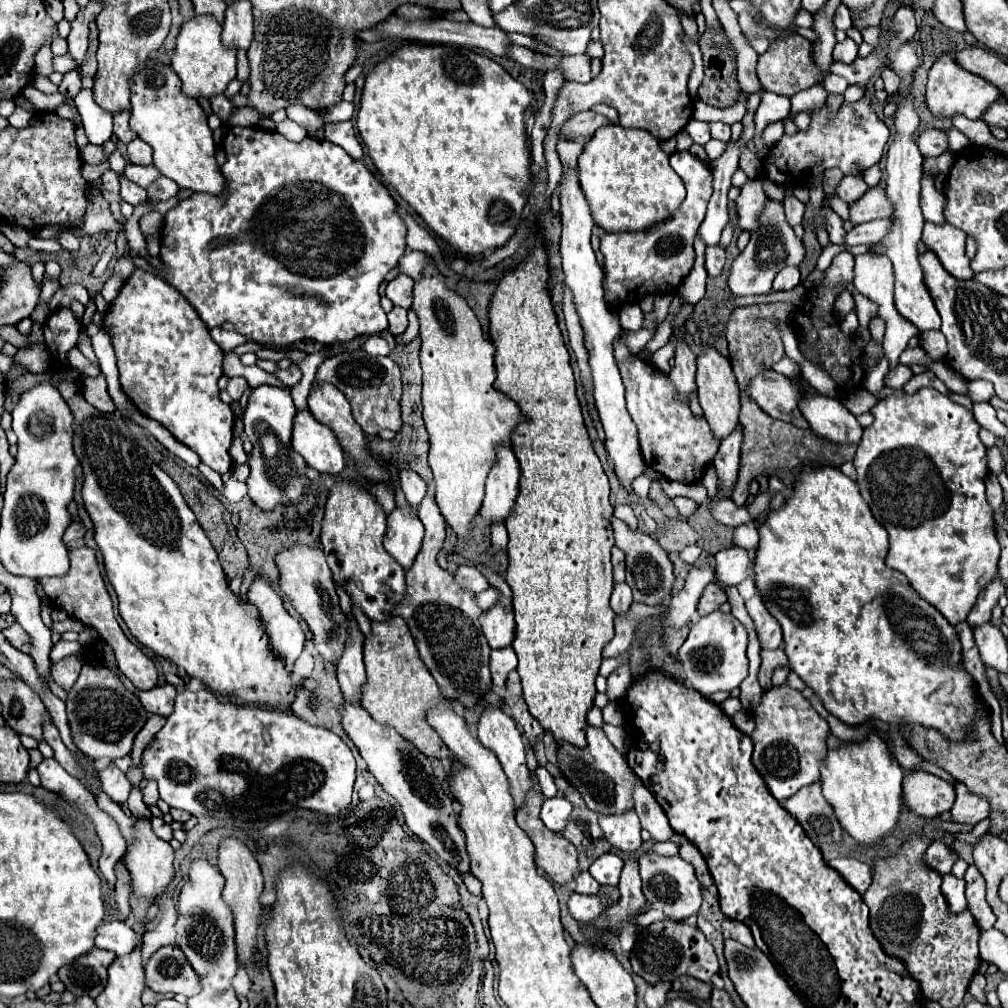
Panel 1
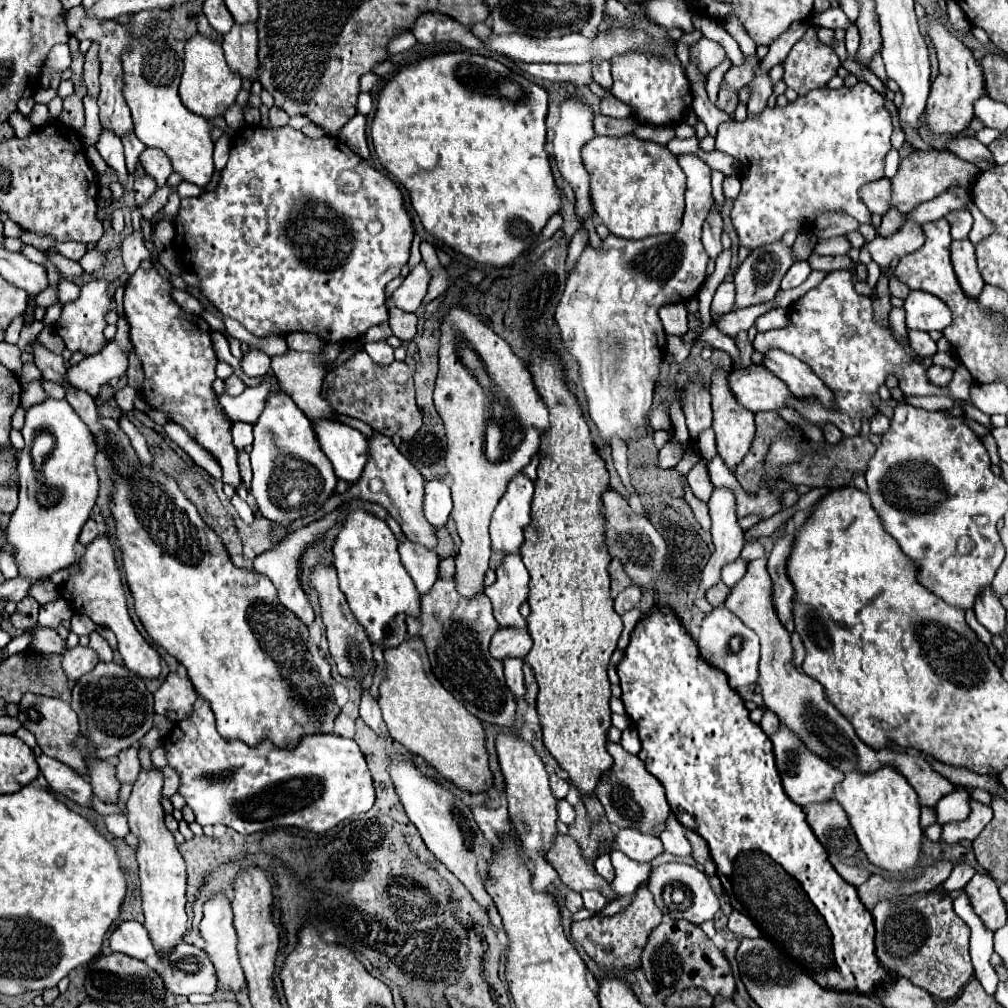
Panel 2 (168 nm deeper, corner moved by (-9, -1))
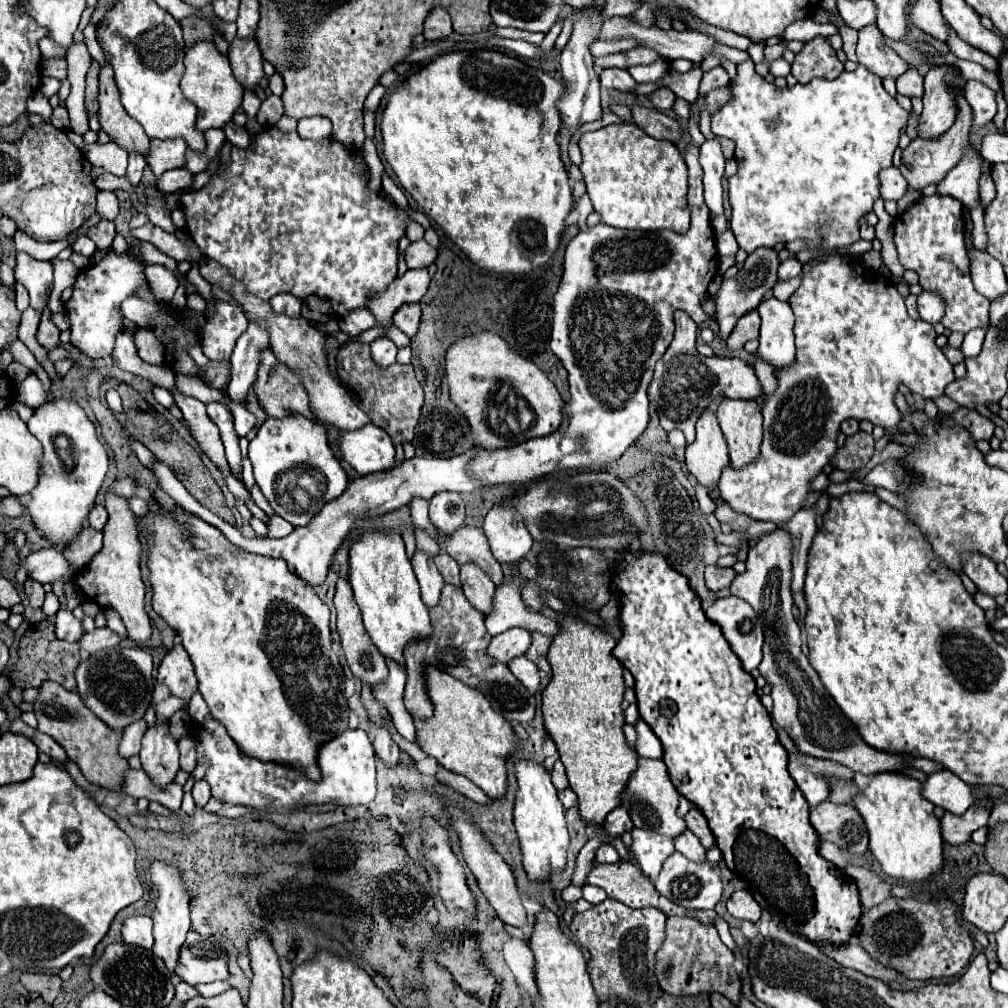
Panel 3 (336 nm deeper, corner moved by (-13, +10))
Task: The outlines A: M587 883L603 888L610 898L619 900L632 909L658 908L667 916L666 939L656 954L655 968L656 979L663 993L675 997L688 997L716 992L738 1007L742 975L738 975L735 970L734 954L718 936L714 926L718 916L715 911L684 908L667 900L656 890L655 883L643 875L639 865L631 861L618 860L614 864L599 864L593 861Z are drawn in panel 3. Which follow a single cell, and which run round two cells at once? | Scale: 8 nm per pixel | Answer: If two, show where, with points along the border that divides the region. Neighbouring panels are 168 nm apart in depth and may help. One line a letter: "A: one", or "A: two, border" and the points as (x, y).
A: two, border (667, 917), (688, 915), (701, 923), (713, 925)

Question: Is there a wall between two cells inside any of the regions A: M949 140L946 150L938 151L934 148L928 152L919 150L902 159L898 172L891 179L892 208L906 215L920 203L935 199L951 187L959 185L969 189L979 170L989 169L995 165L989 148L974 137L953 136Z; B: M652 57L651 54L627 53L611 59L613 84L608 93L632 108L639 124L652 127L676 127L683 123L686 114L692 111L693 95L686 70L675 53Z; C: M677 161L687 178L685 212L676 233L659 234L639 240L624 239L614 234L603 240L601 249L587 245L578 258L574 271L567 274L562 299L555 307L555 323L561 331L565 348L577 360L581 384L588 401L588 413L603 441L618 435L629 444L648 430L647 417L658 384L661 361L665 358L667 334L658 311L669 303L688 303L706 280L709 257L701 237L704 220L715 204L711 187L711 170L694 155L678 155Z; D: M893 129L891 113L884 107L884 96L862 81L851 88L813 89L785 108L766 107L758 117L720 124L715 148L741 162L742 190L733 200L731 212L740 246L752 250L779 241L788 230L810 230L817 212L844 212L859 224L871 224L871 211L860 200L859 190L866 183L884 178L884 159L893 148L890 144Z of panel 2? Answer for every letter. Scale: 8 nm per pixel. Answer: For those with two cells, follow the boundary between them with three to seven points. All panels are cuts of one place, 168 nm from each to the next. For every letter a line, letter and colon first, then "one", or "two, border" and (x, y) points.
A: two, border (946, 150), (964, 160), (972, 162), (979, 169)
B: one
C: one
D: one

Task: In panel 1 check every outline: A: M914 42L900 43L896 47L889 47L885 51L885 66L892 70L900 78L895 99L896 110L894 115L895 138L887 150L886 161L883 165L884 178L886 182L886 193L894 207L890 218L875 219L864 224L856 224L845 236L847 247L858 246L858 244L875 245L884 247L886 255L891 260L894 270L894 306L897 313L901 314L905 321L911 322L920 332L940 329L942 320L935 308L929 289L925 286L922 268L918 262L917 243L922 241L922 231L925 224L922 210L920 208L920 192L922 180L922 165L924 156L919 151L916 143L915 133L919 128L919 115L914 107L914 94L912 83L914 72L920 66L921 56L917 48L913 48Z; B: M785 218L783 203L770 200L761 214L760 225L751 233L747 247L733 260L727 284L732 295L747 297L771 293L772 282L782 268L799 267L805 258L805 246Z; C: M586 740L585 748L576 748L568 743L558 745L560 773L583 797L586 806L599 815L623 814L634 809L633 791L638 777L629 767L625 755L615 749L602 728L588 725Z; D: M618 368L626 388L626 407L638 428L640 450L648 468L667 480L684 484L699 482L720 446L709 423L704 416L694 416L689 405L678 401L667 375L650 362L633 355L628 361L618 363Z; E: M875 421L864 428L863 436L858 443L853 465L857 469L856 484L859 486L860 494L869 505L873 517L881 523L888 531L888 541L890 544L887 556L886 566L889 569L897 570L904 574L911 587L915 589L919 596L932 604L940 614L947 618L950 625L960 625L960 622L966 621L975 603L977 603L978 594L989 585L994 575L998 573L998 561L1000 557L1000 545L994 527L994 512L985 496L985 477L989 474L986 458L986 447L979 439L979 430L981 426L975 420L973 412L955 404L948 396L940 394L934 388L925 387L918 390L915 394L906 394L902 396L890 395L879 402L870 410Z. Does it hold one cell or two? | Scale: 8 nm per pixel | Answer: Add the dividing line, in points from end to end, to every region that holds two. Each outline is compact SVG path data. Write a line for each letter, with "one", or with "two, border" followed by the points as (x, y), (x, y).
A: two, border (890, 216), (891, 228), (880, 243)
B: one
C: one
D: one
E: one

